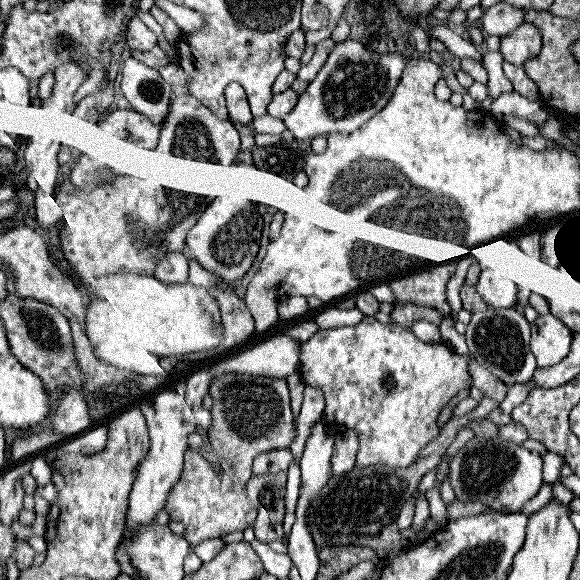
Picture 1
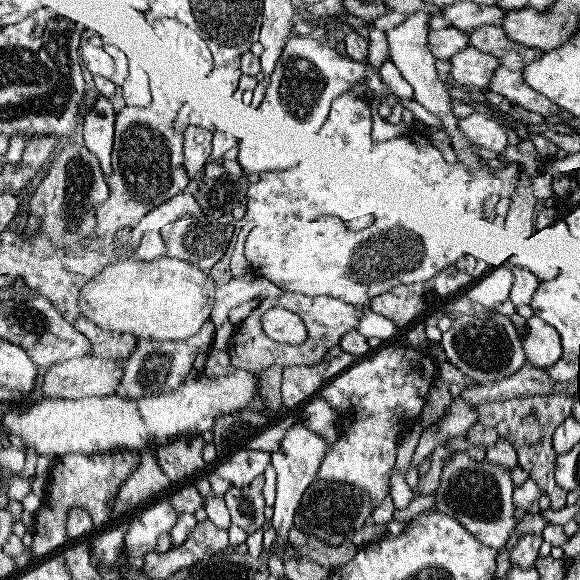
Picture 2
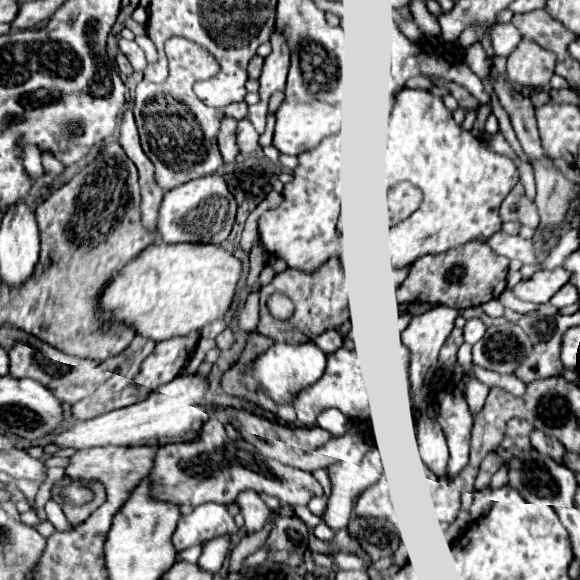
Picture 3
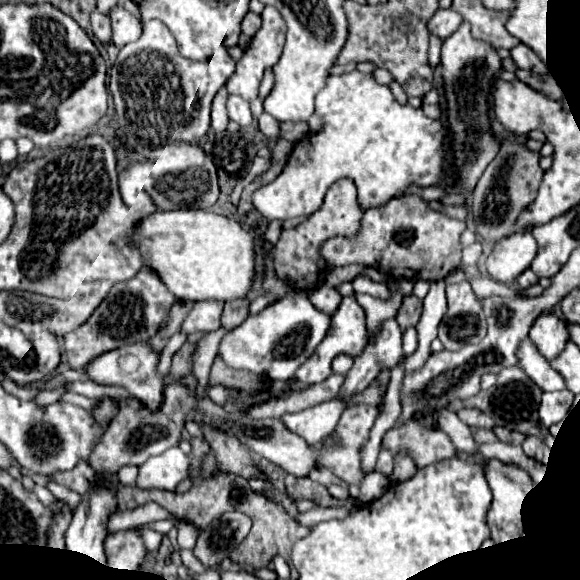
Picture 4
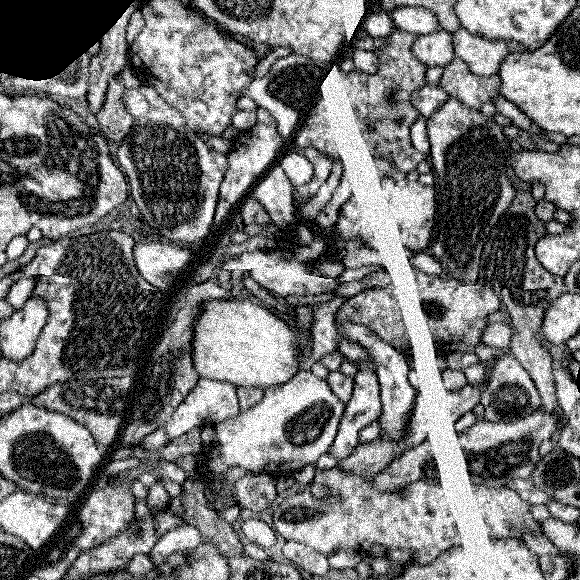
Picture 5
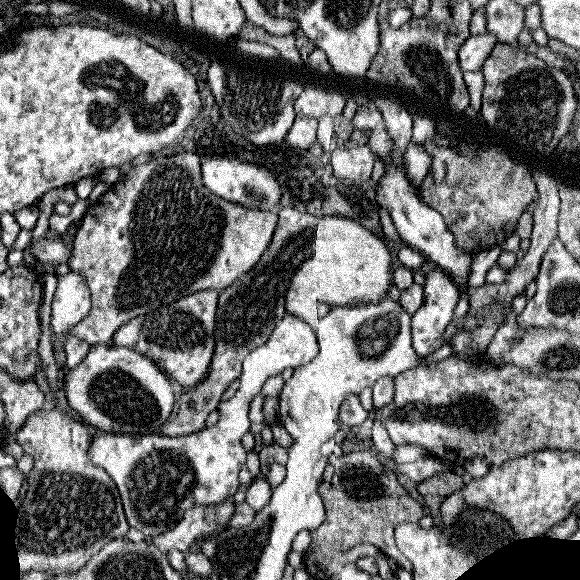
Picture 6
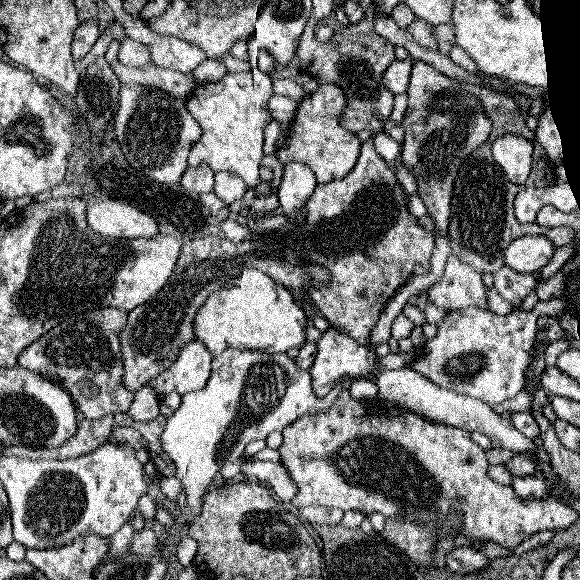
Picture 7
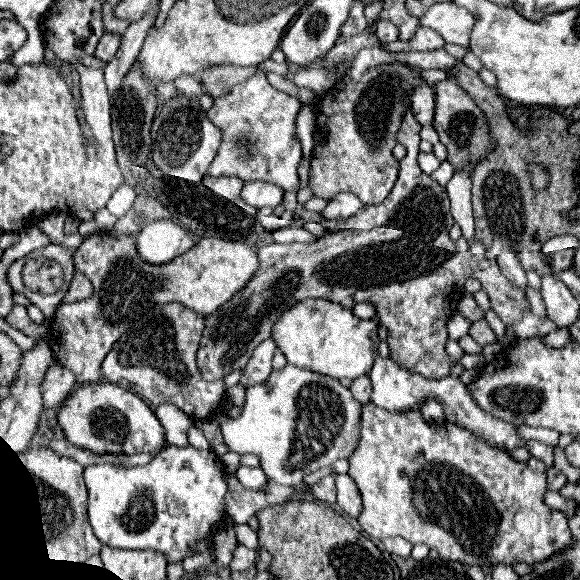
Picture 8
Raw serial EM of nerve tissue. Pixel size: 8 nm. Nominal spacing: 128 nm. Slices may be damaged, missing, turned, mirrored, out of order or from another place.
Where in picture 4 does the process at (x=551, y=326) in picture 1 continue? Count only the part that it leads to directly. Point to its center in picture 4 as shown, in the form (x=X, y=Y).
(x=550, y=335)

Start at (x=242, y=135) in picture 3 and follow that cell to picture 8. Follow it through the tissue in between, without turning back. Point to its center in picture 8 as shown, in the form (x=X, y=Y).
(x=261, y=194)

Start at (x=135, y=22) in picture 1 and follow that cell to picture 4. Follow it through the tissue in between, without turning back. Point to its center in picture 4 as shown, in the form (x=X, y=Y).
(x=127, y=28)

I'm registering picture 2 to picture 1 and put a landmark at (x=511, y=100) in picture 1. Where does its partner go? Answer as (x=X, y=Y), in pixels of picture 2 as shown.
(x=468, y=112)

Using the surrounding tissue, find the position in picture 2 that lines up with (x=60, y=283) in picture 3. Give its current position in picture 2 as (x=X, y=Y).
(x=68, y=274)

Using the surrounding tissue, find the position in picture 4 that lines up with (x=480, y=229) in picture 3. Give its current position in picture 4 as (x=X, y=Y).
(x=430, y=193)

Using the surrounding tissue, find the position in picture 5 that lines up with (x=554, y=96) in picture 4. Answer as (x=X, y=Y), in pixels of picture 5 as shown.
(x=555, y=160)

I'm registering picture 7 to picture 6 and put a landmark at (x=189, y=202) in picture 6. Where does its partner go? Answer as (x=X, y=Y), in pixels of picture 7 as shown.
(x=85, y=234)

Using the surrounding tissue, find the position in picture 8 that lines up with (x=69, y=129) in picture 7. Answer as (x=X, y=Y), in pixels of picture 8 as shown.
(x=102, y=127)

